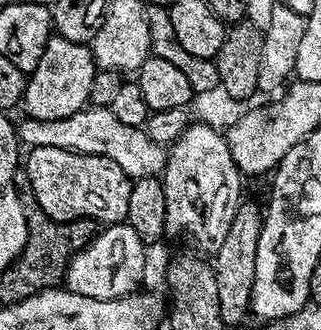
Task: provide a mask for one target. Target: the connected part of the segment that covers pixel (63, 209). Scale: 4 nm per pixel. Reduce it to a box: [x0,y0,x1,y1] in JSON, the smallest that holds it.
[24,147,132,223]

